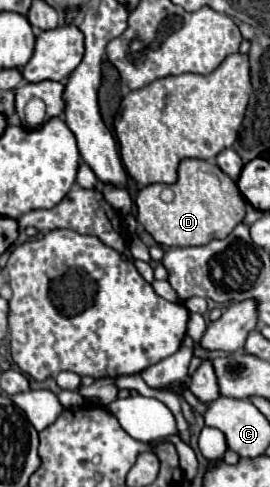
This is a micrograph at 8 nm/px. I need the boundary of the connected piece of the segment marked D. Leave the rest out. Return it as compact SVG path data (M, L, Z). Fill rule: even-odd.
M186 158L178 168L178 182L170 188L176 192L172 202L160 198L164 184L150 184L136 196L138 222L164 246L202 246L214 238L226 238L236 224L246 216L246 198L240 194L236 182L228 178L216 164L206 160Z

